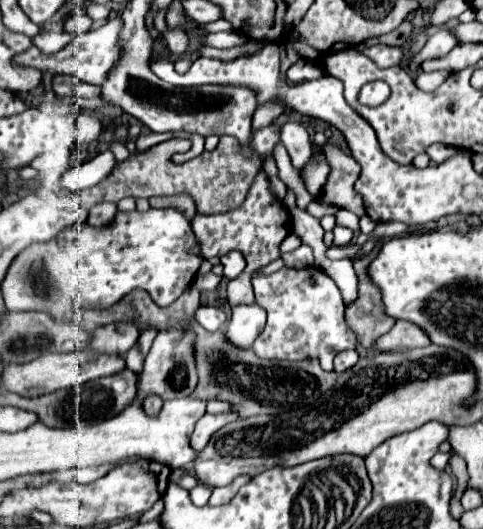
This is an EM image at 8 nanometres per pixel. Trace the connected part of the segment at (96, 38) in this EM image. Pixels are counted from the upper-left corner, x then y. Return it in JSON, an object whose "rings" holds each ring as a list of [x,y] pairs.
{"rings":[[[116,16],[112,20],[108,20],[106,24],[102,24],[100,28],[96,30],[90,30],[78,38],[74,38],[66,48],[62,48],[60,52],[56,54],[42,54],[38,48],[30,48],[28,52],[24,52],[22,56],[18,56],[18,64],[28,64],[28,66],[34,66],[34,68],[40,68],[44,72],[50,72],[50,74],[68,74],[68,76],[76,76],[80,78],[82,82],[88,82],[88,84],[96,84],[96,86],[102,86],[106,82],[106,76],[110,76],[112,68],[118,66],[118,60],[122,58],[122,46],[118,42],[118,36],[122,32],[122,18]]]}

